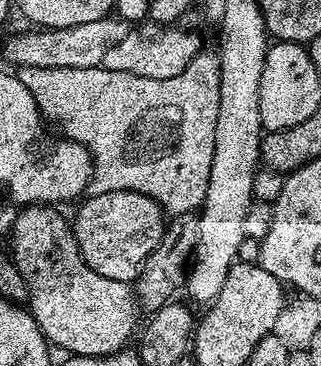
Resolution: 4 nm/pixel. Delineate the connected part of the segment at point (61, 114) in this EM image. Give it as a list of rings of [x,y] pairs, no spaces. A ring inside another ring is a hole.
[[[200,50],[199,56],[184,71],[168,79],[137,77],[98,65],[89,68],[20,67],[17,74],[21,85],[33,93],[33,101],[37,101],[44,120],[52,128],[59,127],[58,134],[62,138],[80,143],[91,154],[93,174],[89,187],[94,194],[136,191],[157,201],[171,217],[202,208],[209,189],[209,169],[213,165],[213,137],[217,133],[221,89],[219,57],[214,50]]]

